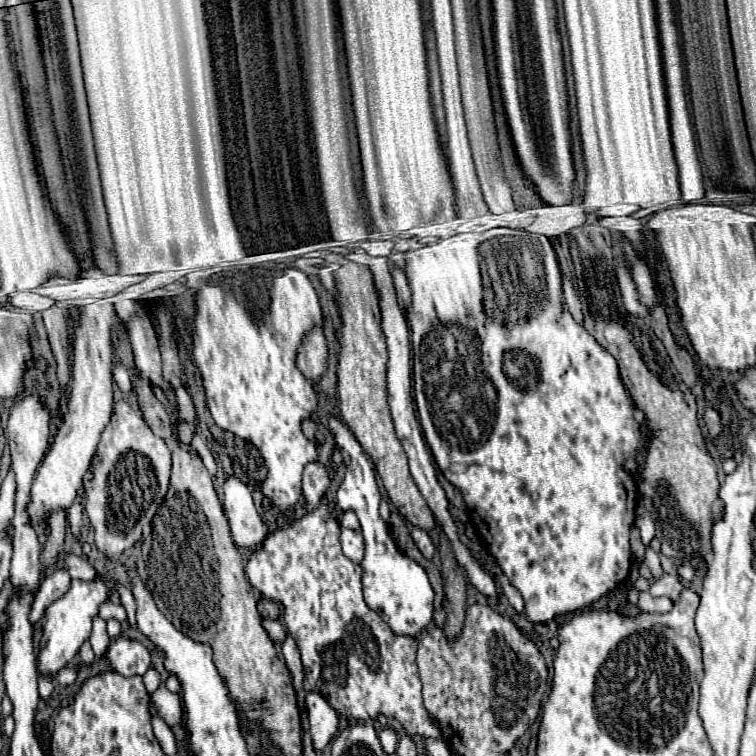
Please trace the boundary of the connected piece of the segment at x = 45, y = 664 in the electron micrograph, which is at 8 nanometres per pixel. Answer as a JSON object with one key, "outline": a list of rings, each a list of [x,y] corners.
{"outline":[[[96,577],[94,581],[72,581],[72,589],[54,601],[46,613],[44,613],[44,625],[42,625],[42,639],[40,639],[40,653],[38,653],[38,673],[44,677],[54,677],[58,671],[62,671],[78,653],[80,645],[88,639],[92,629],[92,619],[98,615],[98,605],[110,597],[108,581],[102,577]]]}

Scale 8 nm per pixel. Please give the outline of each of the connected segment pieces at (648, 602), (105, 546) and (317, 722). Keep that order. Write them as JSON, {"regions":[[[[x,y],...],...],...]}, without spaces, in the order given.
{"regions":[[[[648,591],[640,593],[638,607],[644,613],[668,613],[672,609],[672,601],[668,597],[652,597]]],[[[126,401],[114,403],[114,415],[106,425],[98,443],[98,465],[92,485],[86,489],[86,513],[94,527],[96,547],[110,559],[118,557],[142,537],[142,527],[148,525],[162,505],[168,491],[172,455],[164,439],[156,437],[142,415]]],[[[306,693],[306,709],[314,749],[324,749],[338,731],[338,715],[318,693]]]]}

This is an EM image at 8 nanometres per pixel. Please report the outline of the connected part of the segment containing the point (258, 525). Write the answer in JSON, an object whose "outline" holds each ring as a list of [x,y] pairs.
{"outline":[[[228,477],[224,483],[224,513],[230,521],[230,533],[236,547],[252,549],[262,543],[266,535],[266,523],[254,505],[252,491],[236,477]]]}

